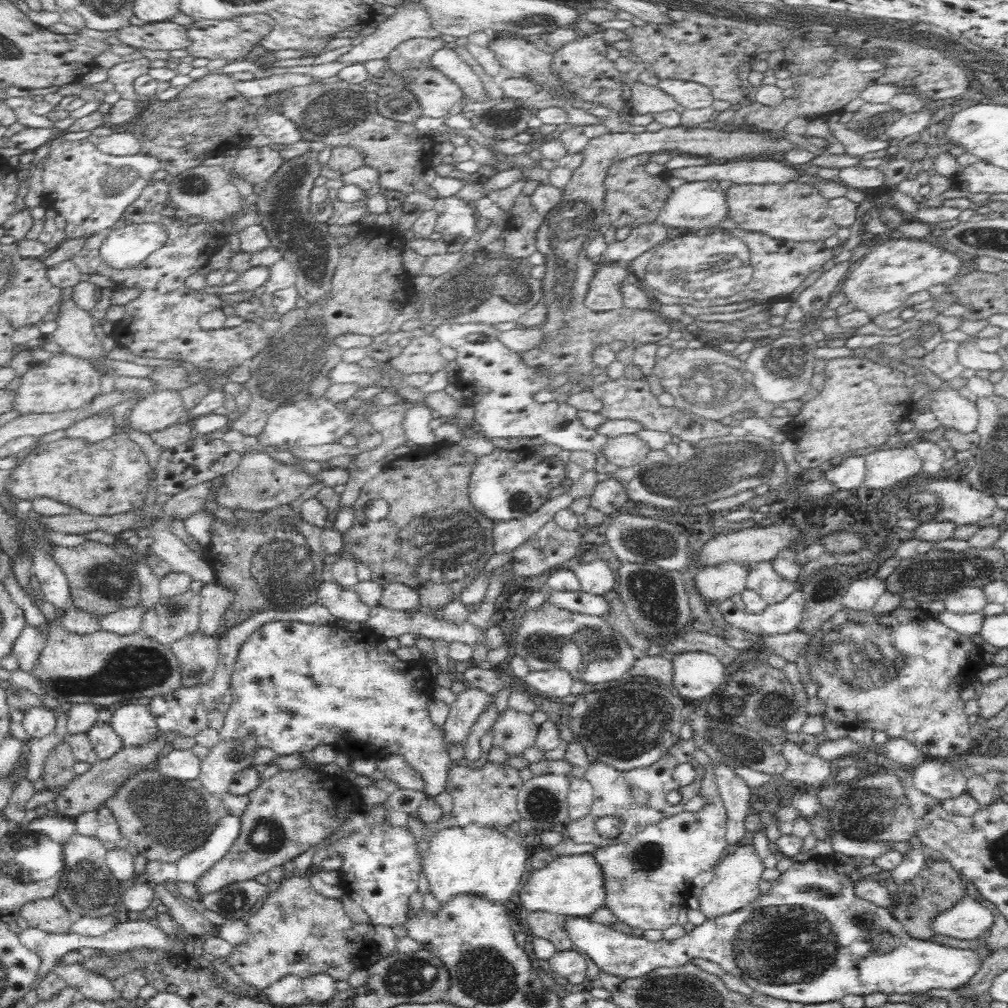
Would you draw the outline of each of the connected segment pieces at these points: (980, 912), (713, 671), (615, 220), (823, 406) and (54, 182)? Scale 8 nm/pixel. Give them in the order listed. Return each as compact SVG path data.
M964 894L964 898L950 910L938 914L932 920L933 934L943 934L960 941L972 941L990 929L994 913L981 901Z
M676 652L668 657L674 669L672 689L683 699L692 698L696 702L716 693L726 676L718 657L707 652Z
M640 153L635 158L620 160L608 168L603 182L605 188L603 210L608 212L610 216L608 221L614 228L629 226L634 229L642 224L657 221L661 208L666 204L668 196L672 194L672 190L658 190L658 188L666 188L666 184L658 184L660 182L658 176L654 178L644 174L644 164L648 163L649 156L649 154Z
M858 357L832 358L826 360L823 371L826 377L822 391L809 402L803 404L800 413L794 416L784 429L789 438L797 443L795 460L804 470L816 468L834 456L840 456L850 450L866 448L868 446L882 446L889 436L899 432L900 422L904 422L907 415L915 410L912 407L913 390L905 386L908 372L898 372L897 365L882 366L874 361Z
M59 132L49 140L49 144L48 159L43 163L41 173L43 182L41 198L51 214L58 214L66 220L66 241L81 237L87 238L108 230L125 213L126 206L130 206L140 196L144 186L152 180L154 172L160 169L159 160L154 156L141 152L132 156L104 154L88 139L65 140Z

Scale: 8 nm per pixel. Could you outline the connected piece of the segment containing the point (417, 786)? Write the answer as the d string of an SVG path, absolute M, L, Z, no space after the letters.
M398 754L378 757L376 769L383 772L386 780L398 785L404 790L414 790L418 793L425 793L427 784L425 778L419 774L418 770L407 764L407 760Z

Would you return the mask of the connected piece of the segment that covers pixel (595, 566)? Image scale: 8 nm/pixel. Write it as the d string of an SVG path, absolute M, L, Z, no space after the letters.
M595 559L591 562L580 561L576 564L567 560L560 568L570 569L580 581L580 590L585 593L592 593L604 596L613 589L615 565L602 559Z

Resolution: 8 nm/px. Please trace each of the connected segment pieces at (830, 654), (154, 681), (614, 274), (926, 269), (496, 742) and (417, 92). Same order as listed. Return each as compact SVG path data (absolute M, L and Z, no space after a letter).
M900 605L895 610L881 615L874 615L870 610L855 611L846 608L840 610L832 618L826 620L818 632L809 636L808 650L804 655L808 661L810 678L818 683L817 698L826 706L824 716L827 716L830 721L840 722L844 726L852 726L854 729L861 727L872 729L872 731L882 731L888 736L888 739L902 738L910 744L914 744L924 759L944 760L949 756L958 757L966 753L975 744L970 735L969 716L964 712L965 702L960 698L959 692L965 688L966 682L962 682L962 680L970 678L966 674L976 674L978 670L982 670L983 653L983 647L973 643L968 635L956 633L936 620L926 606L919 605L917 609L906 609Z
M33 599L45 616L46 642L31 676L41 681L43 692L60 702L90 702L98 706L134 703L139 698L152 698L179 689L179 660L170 646L142 636L138 632L120 636L102 630L80 636L66 631L56 621L56 609L48 601Z
M621 262L599 264L590 281L584 300L590 311L612 311L623 307L621 289L630 276L627 265Z
M896 235L885 244L876 245L872 252L863 256L862 260L846 275L842 292L847 296L848 304L854 304L855 310L868 313L871 320L882 314L890 314L898 310L911 294L928 290L931 286L944 284L950 278L954 278L959 272L958 255L941 248L935 248L931 243L916 239L906 239L901 235Z
M510 707L500 714L491 729L494 735L492 745L500 748L508 757L523 756L525 750L535 746L539 732L539 726L534 724L532 715L517 712Z
M411 38L402 42L399 46L388 54L386 60L387 66L394 74L400 74L405 77L405 83L398 86L398 89L411 92L421 106L423 116L432 118L447 118L449 110L464 95L462 89L452 79L438 69L430 69L433 55L441 50L445 44L444 40L438 38Z

